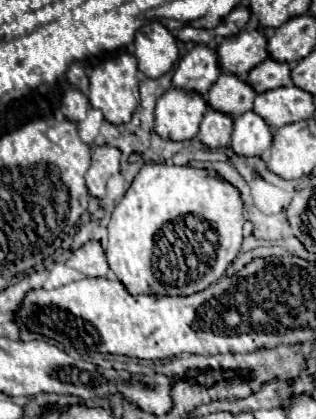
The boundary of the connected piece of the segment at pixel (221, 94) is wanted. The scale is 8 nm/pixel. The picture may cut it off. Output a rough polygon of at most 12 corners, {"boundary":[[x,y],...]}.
{"boundary":[[222,73],[208,91],[212,109],[238,117],[252,109],[248,81]]}

